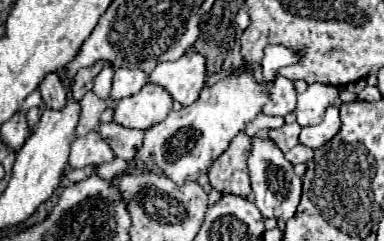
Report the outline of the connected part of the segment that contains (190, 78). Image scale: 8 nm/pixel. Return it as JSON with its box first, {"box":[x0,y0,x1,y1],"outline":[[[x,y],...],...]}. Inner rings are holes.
{"box":[150,50,206,106],"outline":[[[188,50],[182,58],[174,62],[162,62],[150,72],[150,82],[162,86],[172,100],[178,100],[182,106],[190,106],[202,86],[206,74],[206,60],[194,50]]]}

